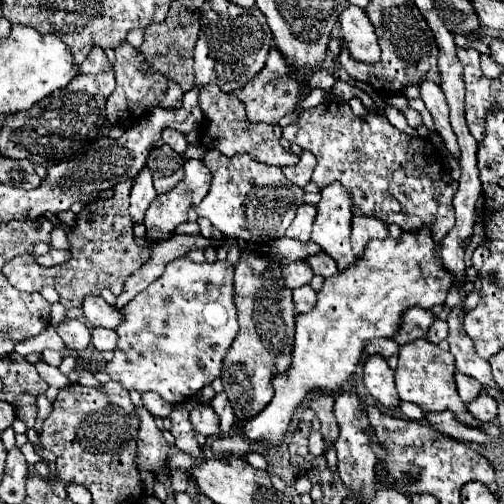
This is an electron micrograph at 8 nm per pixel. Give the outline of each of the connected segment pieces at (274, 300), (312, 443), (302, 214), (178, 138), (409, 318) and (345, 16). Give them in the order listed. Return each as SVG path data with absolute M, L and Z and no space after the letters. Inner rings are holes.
M249 249L241 253L241 261L239 261L237 267L235 267L235 283L233 283L233 285L235 285L235 307L237 307L239 335L237 335L237 339L233 341L233 345L231 345L231 349L229 349L227 357L225 357L225 363L223 363L223 375L221 375L221 381L223 381L225 393L227 393L227 397L229 397L229 403L231 403L233 411L235 411L235 421L245 421L245 419L249 419L249 417L259 415L259 411L265 409L265 407L269 405L271 397L273 397L273 385L271 385L271 379L273 379L275 375L283 375L283 373L287 373L287 369L291 367L291 351L293 351L293 335L295 335L295 311L293 311L291 289L287 289L287 287L283 285L283 279L279 277L281 269L283 269L283 267L281 267L279 263L269 263L269 259L257 255L255 251L249 251Z
M311 431L311 437L309 437L309 451L311 451L313 455L323 455L323 453L325 453L325 441L323 441L321 431Z
M303 203L297 209L297 215L295 215L293 223L285 231L285 237L297 239L297 241L309 241L309 237L311 237L311 225L315 221L315 215L317 215L317 209L313 205L305 205Z
M163 129L163 133L161 133L161 139L167 143L167 145L171 145L177 153L183 153L185 149L187 149L187 139L185 139L185 133L181 133L181 131L177 131L177 129Z
M417 307L407 309L401 317L399 333L395 335L397 345L407 345L419 337L425 337L433 321L435 321L435 317L427 309L417 309Z
M349 5L341 15L341 37L351 57L361 63L375 63L381 57L375 29L365 13L365 9Z

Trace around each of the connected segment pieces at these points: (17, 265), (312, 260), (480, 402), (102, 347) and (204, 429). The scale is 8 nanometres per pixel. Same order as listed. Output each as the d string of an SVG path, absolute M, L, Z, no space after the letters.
M131 181L119 183L115 187L115 195L111 199L97 199L77 215L77 223L69 231L71 241L71 259L65 265L43 269L35 263L33 257L13 257L3 267L3 275L7 281L23 293L37 293L41 287L51 285L61 297L61 305L65 309L81 307L83 297L99 295L101 289L109 289L113 295L123 293L123 283L127 277L137 271L151 255L147 247L139 247L133 235L133 221L129 219L129 191Z
M325 253L309 255L305 261L311 265L311 269L313 269L315 275L321 275L321 277L325 277L325 279L327 279L327 277L333 277L333 275L337 273L335 261L331 261L331 257L327 257Z
M481 389L477 399L467 403L467 409L479 421L495 421L497 419L497 401L491 399L491 395L485 389Z
M91 329L91 343L99 351L113 351L117 347L117 333L109 329Z
M197 405L191 411L191 425L195 427L197 433L205 437L217 437L219 435L219 417L211 413L209 405Z

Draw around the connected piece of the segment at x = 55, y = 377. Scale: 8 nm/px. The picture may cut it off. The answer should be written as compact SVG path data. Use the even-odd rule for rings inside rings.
M35 363L35 367L37 367L37 371L39 371L39 375L49 383L49 385L55 385L55 387L59 387L59 389L63 389L67 383L69 383L69 379L57 369L57 367L51 367L51 365L47 365L47 363Z

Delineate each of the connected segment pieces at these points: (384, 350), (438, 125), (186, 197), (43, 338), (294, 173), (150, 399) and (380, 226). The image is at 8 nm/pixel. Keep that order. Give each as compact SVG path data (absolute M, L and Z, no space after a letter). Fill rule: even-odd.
M373 339L373 341L369 341L369 345L365 347L365 353L369 353L369 355L375 355L375 353L379 353L379 355L383 355L383 357L391 357L393 353L397 353L397 345L395 345L395 341L391 341L391 339Z
M423 79L419 83L419 95L421 95L423 103L427 105L427 111L431 113L435 129L443 137L447 151L455 159L459 159L459 145L455 145L455 133L453 133L451 123L449 123L449 109L447 109L447 101L445 101L443 91L431 79Z
M197 159L185 161L185 179L173 191L169 191L165 195L157 195L155 201L149 205L149 209L145 213L143 225L147 229L147 241L157 243L157 241L163 241L169 235L173 235L177 225L187 221L189 207L195 205L195 203L201 203L201 199L207 195L209 185L211 185L211 173L207 171L207 167L201 165L201 161L197 161Z
M49 327L47 329L43 329L43 333L39 333L37 337L31 337L31 339L27 339L25 343L21 341L17 347L15 347L15 351L19 353L19 355L29 355L29 353L33 353L35 349L39 349L39 351L43 351L43 349L57 349L57 351L63 351L65 349L65 343L63 343L63 339L57 335L57 331L55 331L55 327Z
M311 151L299 153L299 163L293 167L283 167L287 179L299 187L305 187L311 181L311 173L315 169L315 155Z
M149 391L149 393L143 393L141 395L143 397L143 405L151 411L151 415L155 415L155 417L167 417L169 413L171 413L171 409L173 409L173 405L167 405L167 401L163 401L157 393L153 393L153 391Z
M355 215L353 217L353 231L351 231L351 247L355 257L359 257L363 253L363 247L371 241L371 239L385 239L387 227L383 221L379 221L377 217L365 217L365 215Z

